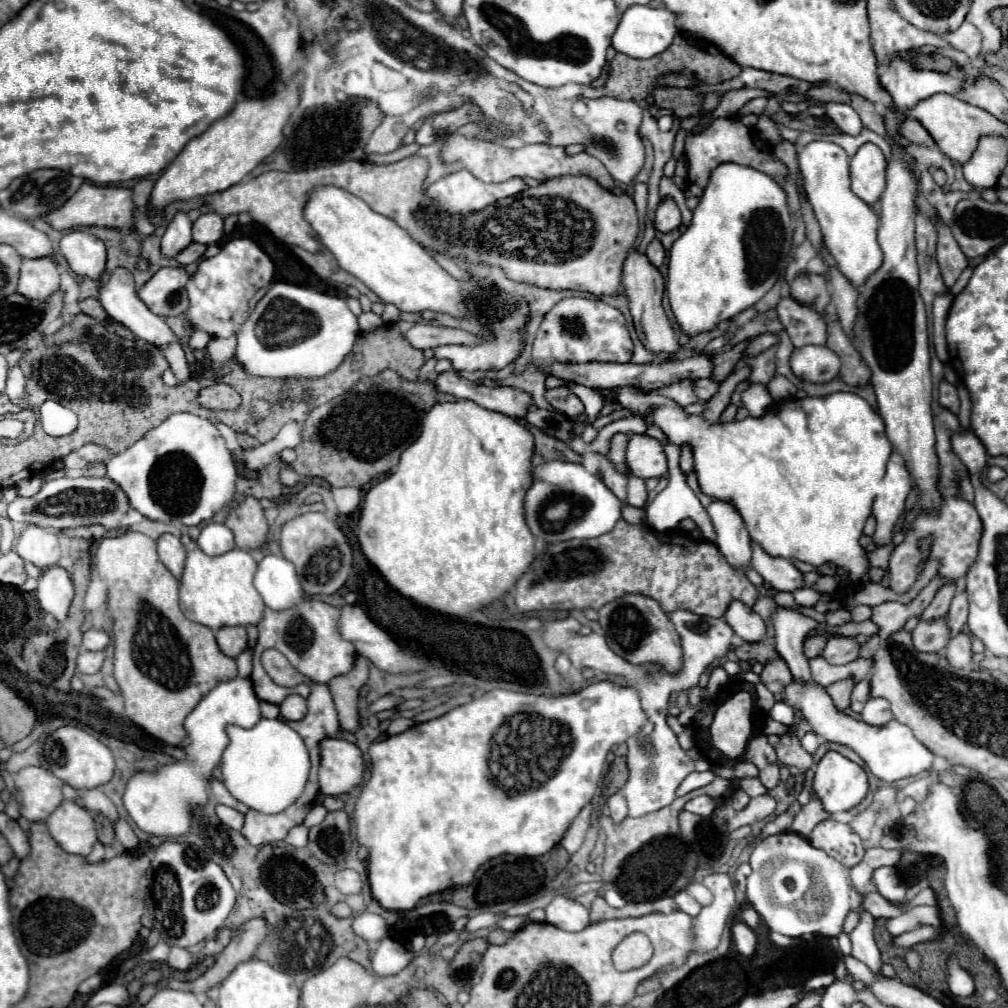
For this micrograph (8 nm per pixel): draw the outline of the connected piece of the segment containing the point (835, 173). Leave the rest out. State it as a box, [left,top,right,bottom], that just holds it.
[799,141,883,287]

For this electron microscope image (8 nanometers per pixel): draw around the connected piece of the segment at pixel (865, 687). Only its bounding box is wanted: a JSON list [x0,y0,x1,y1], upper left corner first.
[851,679,869,713]

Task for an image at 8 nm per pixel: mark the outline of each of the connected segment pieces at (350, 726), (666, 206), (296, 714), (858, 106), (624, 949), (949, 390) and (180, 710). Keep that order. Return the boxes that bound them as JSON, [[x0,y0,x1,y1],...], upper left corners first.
[[329,655,369,731],[655,197,681,233],[279,695,307,721],[851,95,887,135],[615,933,653,971],[939,381,959,413],[93,531,237,745]]

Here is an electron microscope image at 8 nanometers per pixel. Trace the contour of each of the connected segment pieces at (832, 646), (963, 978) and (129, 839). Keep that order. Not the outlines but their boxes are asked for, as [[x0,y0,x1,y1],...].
[[821,637,859,665],[947,957,975,997],[115,819,139,851]]

